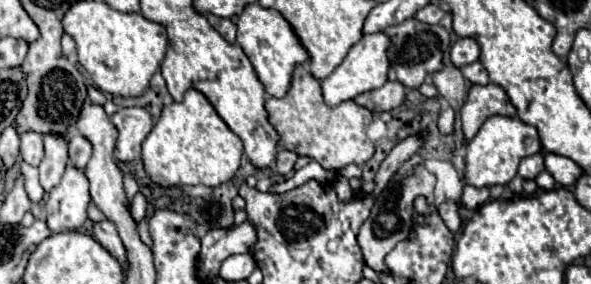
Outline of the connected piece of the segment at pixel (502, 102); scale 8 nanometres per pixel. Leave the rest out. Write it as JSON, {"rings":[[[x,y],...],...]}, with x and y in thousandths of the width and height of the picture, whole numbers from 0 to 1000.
{"rings":[[[802,296],[792,324],[792,352],[785,359],[778,408],[788,493],[799,493],[812,444],[836,401],[849,408],[873,408],[873,380],[863,359],[860,331],[843,296]]]}

